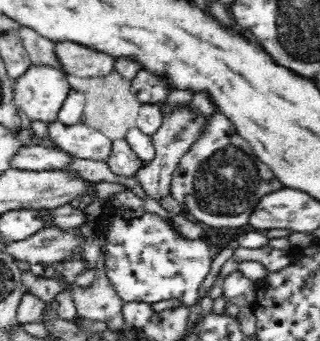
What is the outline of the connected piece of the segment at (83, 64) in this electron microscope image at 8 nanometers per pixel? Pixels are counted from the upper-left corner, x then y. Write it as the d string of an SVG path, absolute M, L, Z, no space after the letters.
M56 43L56 53L67 74L82 78L109 75L116 70L116 58L103 51L94 51L81 43Z

